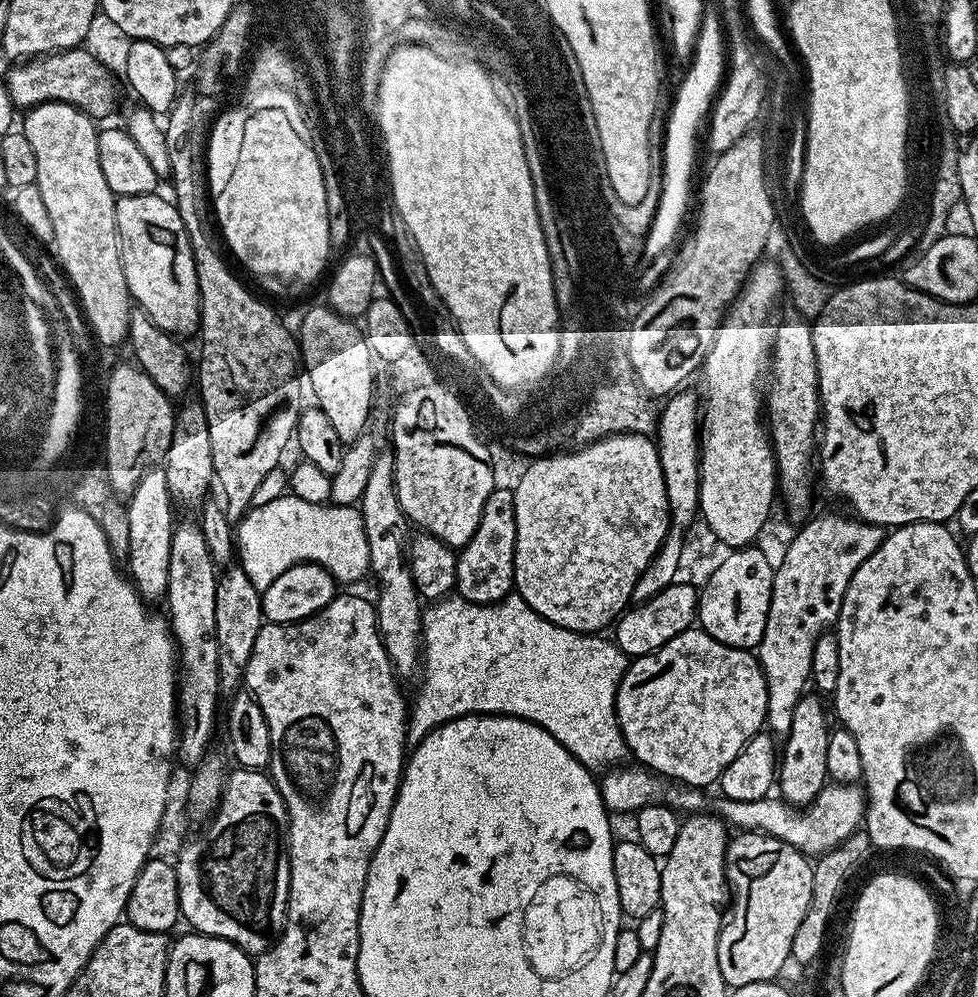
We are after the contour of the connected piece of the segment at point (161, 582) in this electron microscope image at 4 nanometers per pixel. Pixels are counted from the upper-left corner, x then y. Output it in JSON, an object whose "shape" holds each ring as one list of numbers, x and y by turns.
{"shape":[[149,467,126,500,128,514,126,559,128,559,129,568,127,571,130,573,132,583,136,585,136,591,149,601,156,600,159,596,161,599,166,593,166,582,170,570,170,542,174,527,172,508,174,509,174,501,168,489,163,467]]}

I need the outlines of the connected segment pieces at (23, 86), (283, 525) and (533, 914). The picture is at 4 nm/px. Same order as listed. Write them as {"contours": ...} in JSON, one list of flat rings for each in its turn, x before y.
{"contours":[[[85,47,68,48,17,63,4,81,13,107,27,110,50,101,72,104,93,120,108,117,116,106,115,79]],[[285,494,266,505,250,507,235,529,234,544,238,549,239,566,259,590,270,586,293,564,302,563,320,564,344,585,356,576,356,540,358,544,363,534,359,507,331,502,315,504]],[[569,876,546,878,526,906,522,943,530,966,542,978,553,980,578,971,600,949,600,903,589,888]]]}

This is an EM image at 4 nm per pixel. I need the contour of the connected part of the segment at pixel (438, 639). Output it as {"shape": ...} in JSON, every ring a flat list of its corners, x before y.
{"shape":[[458,594,429,603,422,612,422,672,424,668,424,681,420,684,420,693,416,696,416,704,414,700,410,708,407,743,415,746,426,738,426,734,433,732,439,724,445,724,448,720,457,720,463,716,481,714,485,716,517,716,523,720,534,722,545,728,550,734,554,734,554,738,558,738,558,742,562,742,562,746,566,746,566,750,570,750,570,754,574,758,578,758,578,762,582,762,584,767,589,770,597,770,596,768,608,770,613,766,623,765,625,763,624,756,629,755,629,750,627,742,624,741,624,735,620,732,620,726,616,722,616,695,618,694,618,686,624,677,624,671,629,666,630,658,616,645,615,639,603,640,604,638,600,634,571,632,546,618,542,618,542,614,535,612,519,594,513,594,506,597,505,600,499,600,497,604,475,604,469,600,463,600]]}

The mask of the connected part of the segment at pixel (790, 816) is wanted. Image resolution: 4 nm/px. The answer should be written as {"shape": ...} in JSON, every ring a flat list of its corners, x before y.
{"shape":[[829,783,807,806,796,807,785,804,783,799,772,799,738,802,721,795,714,812,733,829,773,836,812,858,831,852,844,841,853,839,857,835,856,827,859,824,861,827,866,820,866,793,860,784]]}

